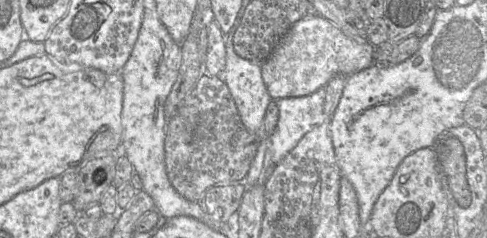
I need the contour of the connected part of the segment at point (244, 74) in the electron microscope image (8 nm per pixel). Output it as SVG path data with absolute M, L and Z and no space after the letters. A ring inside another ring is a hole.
M238 27L224 35L226 64L222 79L235 102L246 129L258 132L263 124L267 106L272 100L262 78L261 65L236 54L233 37Z

